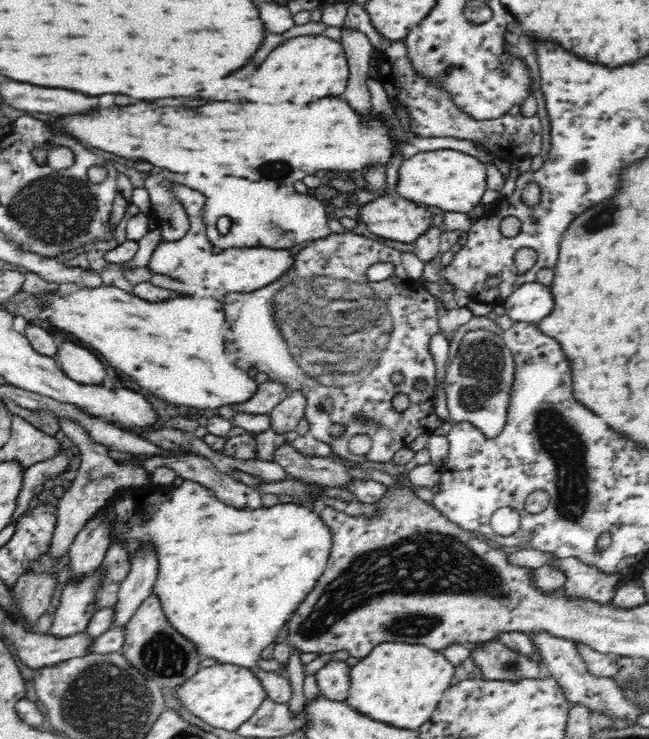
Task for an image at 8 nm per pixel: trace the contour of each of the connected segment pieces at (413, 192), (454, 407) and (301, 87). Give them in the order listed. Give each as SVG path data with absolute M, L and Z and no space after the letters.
M453 149L422 151L402 161L395 195L440 212L470 213L486 192L486 165L476 156Z
M470 299L465 306L474 316L475 328L465 333L456 356L447 367L444 381L447 408L452 422L470 421L488 437L495 437L506 422L515 360L502 336L495 331L484 330L479 323L490 312L494 312L494 305Z
M321 33L294 36L268 54L266 62L252 78L252 92L250 96L246 96L246 100L278 104L298 94L310 94L316 98L328 94L342 94L351 82L350 66L344 47L338 40L332 40Z

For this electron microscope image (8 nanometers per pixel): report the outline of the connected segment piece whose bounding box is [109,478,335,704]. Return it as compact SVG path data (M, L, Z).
M186 478L180 486L153 485L138 490L122 490L115 496L119 496L118 502L115 499L109 501L110 509L118 520L118 536L130 536L130 550L136 550L146 538L152 538L160 548L160 578L156 592L164 598L168 618L176 622L174 627L196 642L202 656L220 663L250 667L263 680L268 696L274 702L290 702L293 689L288 680L259 670L255 660L264 648L275 645L282 628L291 622L298 606L327 570L335 540L332 529L320 513L294 503L278 503L256 510L228 506L211 490Z

